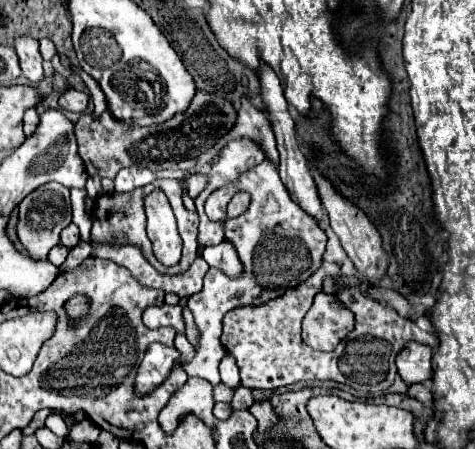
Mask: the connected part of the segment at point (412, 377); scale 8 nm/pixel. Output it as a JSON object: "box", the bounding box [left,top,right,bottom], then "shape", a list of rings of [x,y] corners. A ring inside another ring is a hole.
{"box":[395,341,433,385],"shape":[[[409,341],[409,345],[405,345],[405,349],[401,349],[401,353],[395,359],[399,377],[407,385],[431,379],[431,355],[433,351],[429,349],[429,345]]]}

